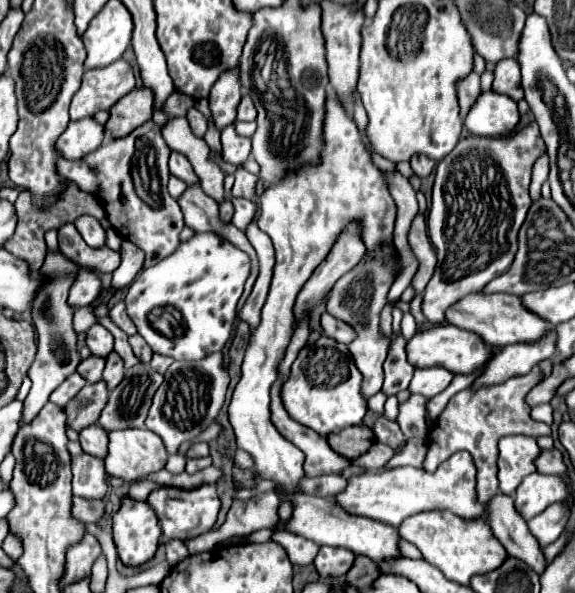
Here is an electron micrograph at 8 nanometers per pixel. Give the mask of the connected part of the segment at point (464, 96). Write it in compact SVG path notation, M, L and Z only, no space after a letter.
M471 73L465 81L461 81L461 85L457 85L457 97L459 97L459 107L461 107L461 117L465 119L469 109L473 107L473 103L477 101L477 97L481 95L481 87L479 87L479 75Z

